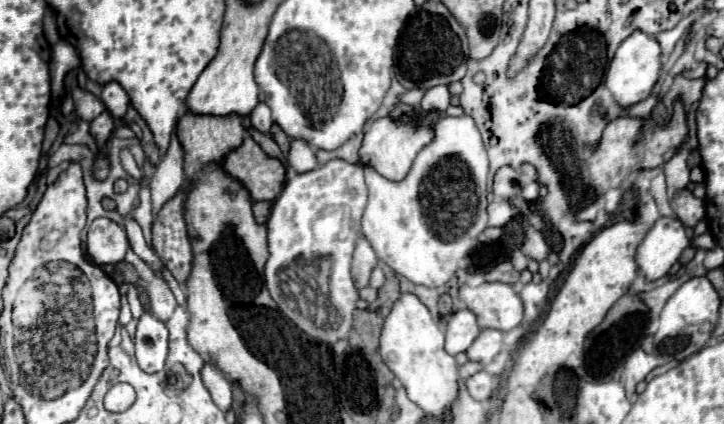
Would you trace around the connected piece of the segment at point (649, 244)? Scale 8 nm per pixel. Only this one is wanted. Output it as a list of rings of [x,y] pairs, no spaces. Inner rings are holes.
[[[659,218],[637,248],[637,264],[647,280],[659,280],[689,246],[685,226],[679,218]]]

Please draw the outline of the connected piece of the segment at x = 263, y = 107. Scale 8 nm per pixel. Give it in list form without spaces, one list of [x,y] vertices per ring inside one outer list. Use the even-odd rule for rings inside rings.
[[[259,102],[253,112],[251,112],[251,124],[259,130],[259,132],[269,132],[273,118],[271,118],[271,110],[265,102]]]

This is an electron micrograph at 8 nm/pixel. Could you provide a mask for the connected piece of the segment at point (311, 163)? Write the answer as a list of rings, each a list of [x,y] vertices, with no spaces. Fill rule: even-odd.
[[[293,138],[291,140],[291,148],[287,154],[287,162],[295,172],[309,172],[317,166],[317,158],[315,158],[315,148],[309,146],[305,140],[301,138]]]

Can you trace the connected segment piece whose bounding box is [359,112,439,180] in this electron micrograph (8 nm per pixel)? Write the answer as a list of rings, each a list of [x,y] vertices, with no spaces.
[[[429,112],[429,116],[425,116],[419,124],[409,124],[407,116],[403,116],[399,122],[391,120],[389,116],[373,122],[367,132],[365,132],[365,140],[363,146],[359,150],[361,156],[369,158],[369,164],[385,178],[389,180],[403,180],[415,160],[415,156],[419,154],[419,150],[423,146],[427,146],[433,138],[433,130],[431,124],[439,118],[439,112]]]

